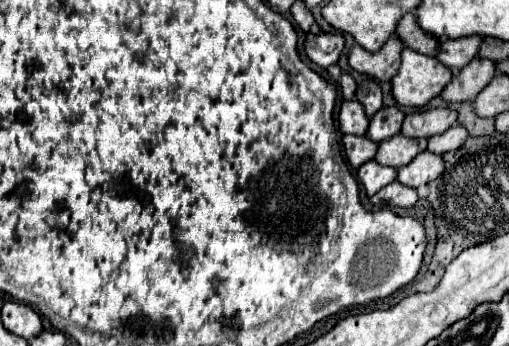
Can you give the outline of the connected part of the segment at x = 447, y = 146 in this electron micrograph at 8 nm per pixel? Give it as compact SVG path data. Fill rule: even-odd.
M454 124L454 126L452 126L450 130L446 130L444 134L432 136L432 138L428 140L428 152L442 156L442 154L446 154L446 152L450 152L450 150L460 148L460 146L466 142L466 138L468 138L468 132L466 132L462 126Z

